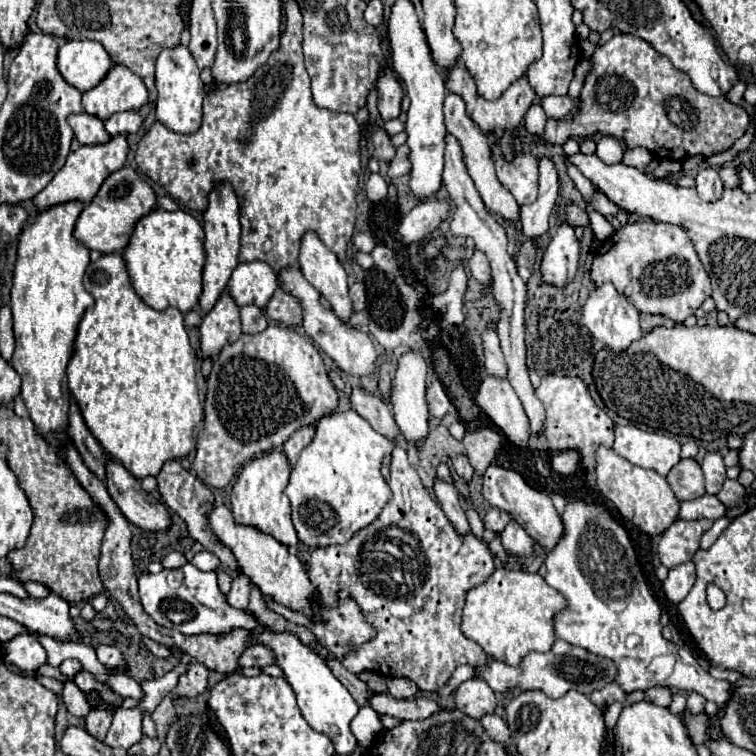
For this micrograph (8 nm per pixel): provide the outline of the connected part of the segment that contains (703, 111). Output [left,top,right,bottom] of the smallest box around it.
[543,34,749,162]

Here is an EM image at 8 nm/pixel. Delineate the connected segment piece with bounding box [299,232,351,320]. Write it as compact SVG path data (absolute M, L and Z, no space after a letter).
M305 232L301 238L299 266L313 288L331 302L333 312L341 320L351 318L351 300L347 294L347 274L339 258L319 240L315 232Z

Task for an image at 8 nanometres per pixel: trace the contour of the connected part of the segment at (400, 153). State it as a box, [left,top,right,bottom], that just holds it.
[387,144,411,180]

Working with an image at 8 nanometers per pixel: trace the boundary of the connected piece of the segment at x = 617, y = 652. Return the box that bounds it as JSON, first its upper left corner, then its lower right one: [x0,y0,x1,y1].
[545,502,731,708]

